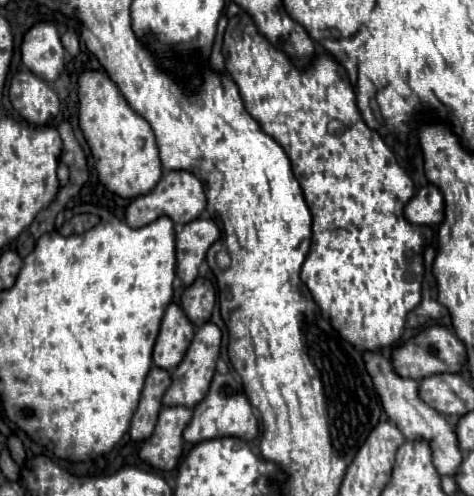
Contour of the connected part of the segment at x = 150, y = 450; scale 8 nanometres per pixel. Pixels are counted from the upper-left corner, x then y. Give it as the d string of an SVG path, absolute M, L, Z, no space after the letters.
M163 407L153 435L143 443L139 457L151 467L175 469L183 453L183 429L191 421L193 411L185 407Z

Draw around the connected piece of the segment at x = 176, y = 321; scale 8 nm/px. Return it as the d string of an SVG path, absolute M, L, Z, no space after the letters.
M171 303L161 321L161 331L153 349L153 363L161 369L175 369L193 339L193 323L185 317L185 311Z

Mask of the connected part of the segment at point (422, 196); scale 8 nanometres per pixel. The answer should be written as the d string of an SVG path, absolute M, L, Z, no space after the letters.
M435 185L423 187L405 207L405 217L415 225L439 225L445 219L445 201Z

